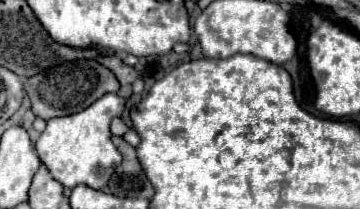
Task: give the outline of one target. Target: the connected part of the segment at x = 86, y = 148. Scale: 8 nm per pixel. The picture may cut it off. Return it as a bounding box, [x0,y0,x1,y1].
[35,93,125,189]

